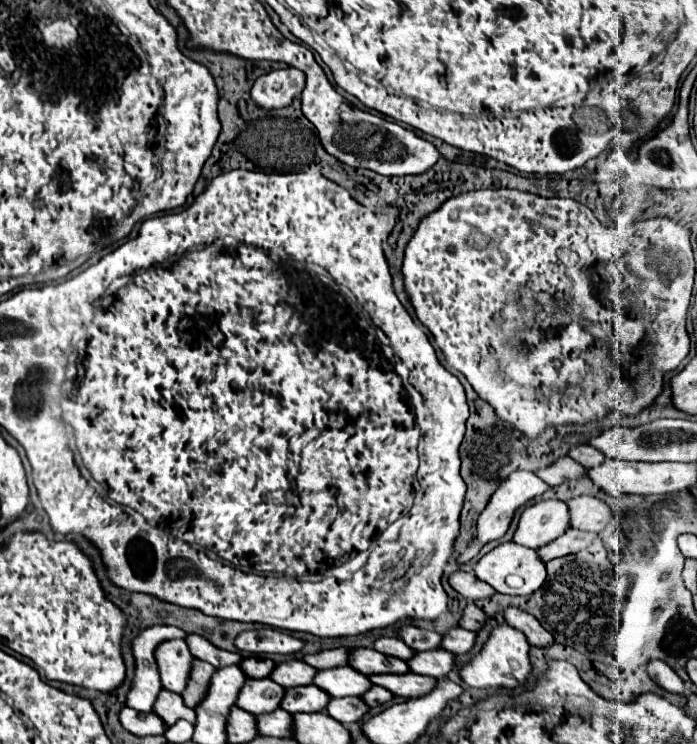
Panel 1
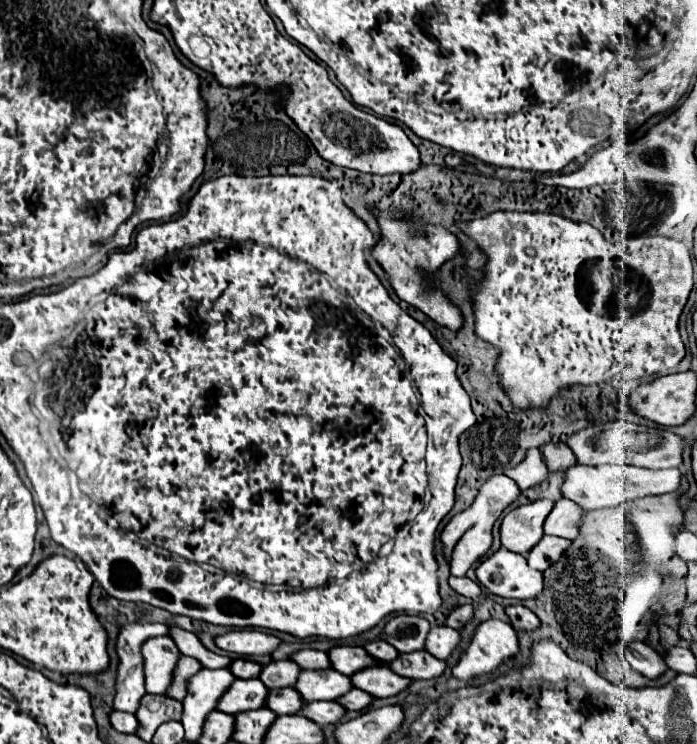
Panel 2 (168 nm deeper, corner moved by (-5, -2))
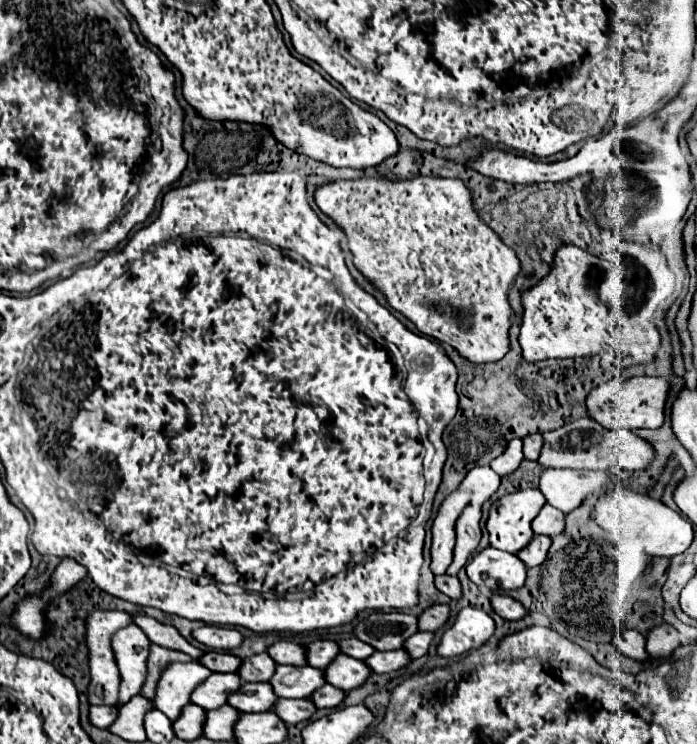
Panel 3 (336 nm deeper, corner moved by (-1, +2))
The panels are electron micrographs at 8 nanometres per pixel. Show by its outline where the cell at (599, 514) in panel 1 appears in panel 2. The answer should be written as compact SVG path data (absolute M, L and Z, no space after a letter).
M557 500L555 508L551 510L549 518L545 520L545 534L561 536L575 540L579 536L579 524L587 512L583 508L577 508L573 500Z

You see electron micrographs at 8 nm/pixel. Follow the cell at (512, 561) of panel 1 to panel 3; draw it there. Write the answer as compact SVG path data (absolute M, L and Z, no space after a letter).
M489 546L467 564L467 576L489 590L515 590L525 584L527 568L515 554Z

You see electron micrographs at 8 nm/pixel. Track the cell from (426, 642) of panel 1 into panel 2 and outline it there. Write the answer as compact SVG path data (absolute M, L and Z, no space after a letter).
M395 616L385 624L385 640L399 652L415 652L425 648L429 622L421 616Z

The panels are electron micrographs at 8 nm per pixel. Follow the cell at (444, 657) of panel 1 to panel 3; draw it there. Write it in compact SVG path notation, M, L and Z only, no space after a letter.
M393 650L393 652L373 652L373 656L369 656L365 664L371 668L371 672L385 674L385 672L403 668L407 662L409 662L409 656L405 650Z

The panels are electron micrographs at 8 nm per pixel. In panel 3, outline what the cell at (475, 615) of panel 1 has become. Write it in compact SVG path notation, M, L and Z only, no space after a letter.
M433 604L417 618L417 628L423 632L435 632L437 628L441 628L447 622L447 618L449 618L449 606Z

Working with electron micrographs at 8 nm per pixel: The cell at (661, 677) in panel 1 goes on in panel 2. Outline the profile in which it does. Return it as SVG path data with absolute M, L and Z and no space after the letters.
M633 642L633 644L629 646L629 650L631 650L631 654L633 654L631 666L633 666L635 670L639 670L643 676L647 676L647 678L659 678L659 676L667 670L665 660L663 660L653 648L649 648L647 644L643 644L643 642Z

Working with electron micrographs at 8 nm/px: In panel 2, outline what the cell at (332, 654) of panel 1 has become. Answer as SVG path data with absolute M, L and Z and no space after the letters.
M299 650L291 656L291 660L295 660L305 670L325 670L325 668L329 668L327 652L319 652L319 650Z

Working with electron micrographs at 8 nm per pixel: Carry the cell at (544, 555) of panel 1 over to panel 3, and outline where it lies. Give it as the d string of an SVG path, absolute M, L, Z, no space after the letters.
M533 536L533 540L521 552L517 552L517 556L519 556L519 560L523 560L523 564L527 568L533 568L533 566L539 566L545 562L549 546L551 546L549 536Z

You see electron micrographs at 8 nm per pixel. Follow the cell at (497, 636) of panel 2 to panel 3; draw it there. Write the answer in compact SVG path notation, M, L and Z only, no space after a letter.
M479 608L459 610L451 628L443 632L443 638L437 646L437 654L443 658L461 656L473 648L485 644L495 630L493 618Z

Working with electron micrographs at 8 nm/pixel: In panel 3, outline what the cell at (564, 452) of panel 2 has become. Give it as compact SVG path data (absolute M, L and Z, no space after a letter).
M533 434L533 436L523 438L523 458L525 460L535 460L539 456L541 442L543 442L541 434Z

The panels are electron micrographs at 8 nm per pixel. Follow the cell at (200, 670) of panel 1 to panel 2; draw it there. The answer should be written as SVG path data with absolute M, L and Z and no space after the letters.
M181 656L177 668L175 668L175 678L173 682L189 682L191 676L195 676L195 672L199 672L203 666L199 664L199 660L189 658L189 656Z

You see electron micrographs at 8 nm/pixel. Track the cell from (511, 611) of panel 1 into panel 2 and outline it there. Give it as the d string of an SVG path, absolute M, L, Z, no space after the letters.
M515 604L515 606L507 606L505 608L509 620L511 620L511 626L517 630L517 632L529 632L533 628L539 628L541 622L539 618L525 606L521 604Z

